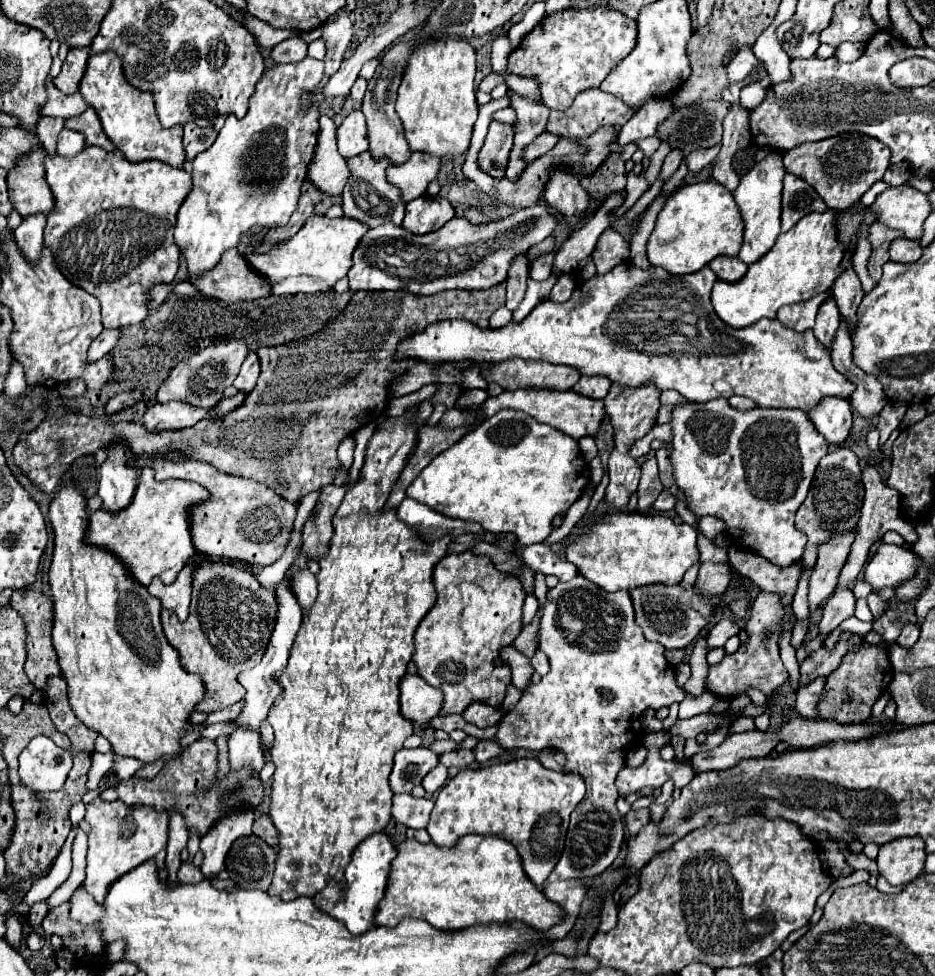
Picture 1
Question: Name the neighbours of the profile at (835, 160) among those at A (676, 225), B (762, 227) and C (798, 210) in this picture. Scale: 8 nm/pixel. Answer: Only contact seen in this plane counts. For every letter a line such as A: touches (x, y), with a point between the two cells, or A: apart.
A: apart
B: touches (783, 162)
C: touches (810, 186)

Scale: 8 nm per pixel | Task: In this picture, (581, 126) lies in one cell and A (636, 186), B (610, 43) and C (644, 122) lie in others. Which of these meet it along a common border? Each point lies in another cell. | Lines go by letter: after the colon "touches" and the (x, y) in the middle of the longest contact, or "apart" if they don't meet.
A: apart
B: touches (574, 99)
C: touches (627, 122)

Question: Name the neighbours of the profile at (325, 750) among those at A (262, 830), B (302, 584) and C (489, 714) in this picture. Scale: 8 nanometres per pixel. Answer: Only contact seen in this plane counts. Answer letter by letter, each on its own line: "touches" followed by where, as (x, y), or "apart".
A: touches (275, 829)
B: touches (317, 594)
C: apart

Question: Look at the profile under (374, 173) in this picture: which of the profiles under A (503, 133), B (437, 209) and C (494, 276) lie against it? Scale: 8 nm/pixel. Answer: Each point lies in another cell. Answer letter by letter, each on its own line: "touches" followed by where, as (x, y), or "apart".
A: apart
B: touches (404, 214)
C: touches (386, 222)

